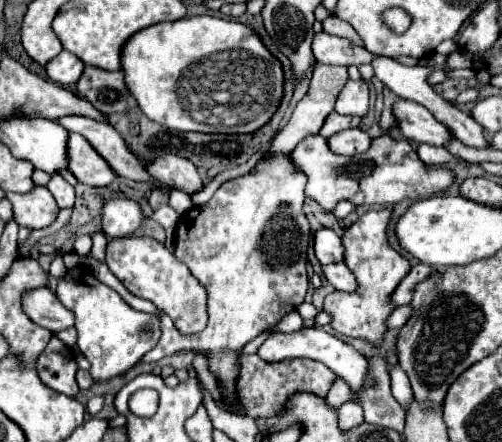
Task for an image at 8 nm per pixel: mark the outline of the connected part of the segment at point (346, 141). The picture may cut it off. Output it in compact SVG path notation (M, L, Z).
M349 129L333 135L329 147L339 155L359 155L371 147L371 137L361 129Z

